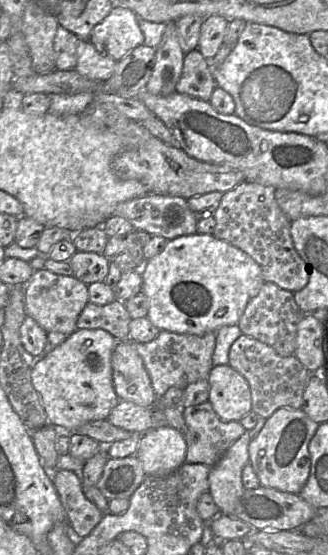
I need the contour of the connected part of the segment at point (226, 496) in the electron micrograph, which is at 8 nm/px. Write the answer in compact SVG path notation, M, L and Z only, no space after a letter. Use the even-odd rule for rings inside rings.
M246 430L211 467L209 492L222 514L233 516L243 492L242 470L249 462L250 437Z

